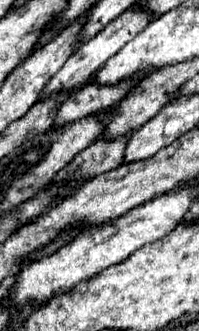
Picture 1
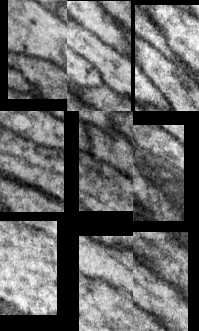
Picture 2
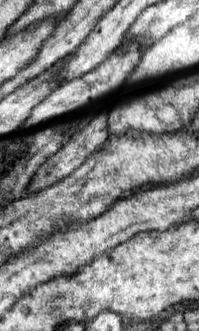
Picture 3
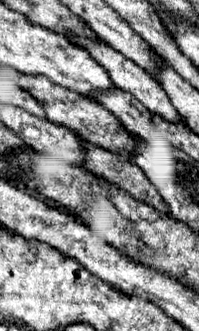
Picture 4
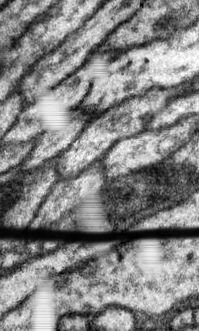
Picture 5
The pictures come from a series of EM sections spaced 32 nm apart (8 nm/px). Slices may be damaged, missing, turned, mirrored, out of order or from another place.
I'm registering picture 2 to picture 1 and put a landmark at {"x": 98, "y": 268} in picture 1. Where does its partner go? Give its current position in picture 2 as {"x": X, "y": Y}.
{"x": 110, "y": 280}

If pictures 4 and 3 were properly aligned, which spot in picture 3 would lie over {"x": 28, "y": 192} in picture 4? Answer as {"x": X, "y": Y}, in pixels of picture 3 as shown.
{"x": 161, "y": 184}

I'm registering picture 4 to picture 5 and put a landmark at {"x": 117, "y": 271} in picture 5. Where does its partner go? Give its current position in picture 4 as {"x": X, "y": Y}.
{"x": 78, "y": 288}

